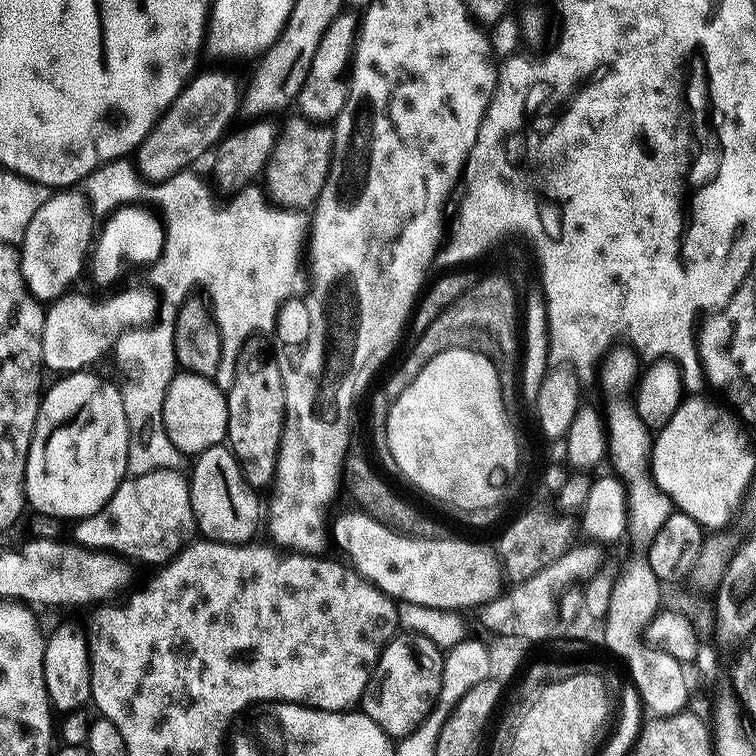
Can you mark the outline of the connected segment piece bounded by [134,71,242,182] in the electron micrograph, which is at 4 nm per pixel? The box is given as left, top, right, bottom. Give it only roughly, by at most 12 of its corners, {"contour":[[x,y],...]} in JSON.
{"contour":[[228,72],[193,75],[134,153],[148,182],[219,145],[242,108]]}

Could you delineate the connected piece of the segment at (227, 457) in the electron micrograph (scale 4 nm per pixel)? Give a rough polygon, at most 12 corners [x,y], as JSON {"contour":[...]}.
{"contour":[[210,446],[187,477],[194,528],[246,544],[262,504],[232,449]]}

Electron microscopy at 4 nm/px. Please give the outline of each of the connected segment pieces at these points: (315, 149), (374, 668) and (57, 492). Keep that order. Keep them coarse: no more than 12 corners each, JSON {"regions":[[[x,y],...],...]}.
{"regions":[[[293,114],[268,159],[267,195],[311,209],[334,131]],[[422,633],[388,641],[359,711],[411,734],[442,686],[444,652]],[[92,370],[41,397],[27,505],[84,519],[128,469],[119,385]]]}

